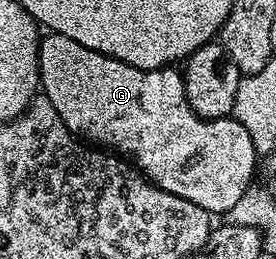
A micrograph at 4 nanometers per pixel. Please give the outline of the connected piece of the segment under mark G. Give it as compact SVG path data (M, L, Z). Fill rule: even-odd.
M47 33L38 43L38 80L41 93L52 104L52 108L56 108L60 120L70 129L71 134L95 147L105 148L107 151L121 156L125 161L131 163L142 177L147 178L164 192L172 192L172 196L192 200L192 204L200 204L200 208L204 208L212 216L225 215L226 211L232 208L232 204L236 204L236 200L240 200L240 196L244 196L246 189L255 181L254 165L260 161L260 155L254 150L252 140L246 135L244 128L233 116L202 118L196 112L192 112L192 108L188 104L188 96L184 92L184 80L177 69L141 70L132 64L124 64L107 54L84 48L84 44L76 44L76 40L68 40L68 36Z

